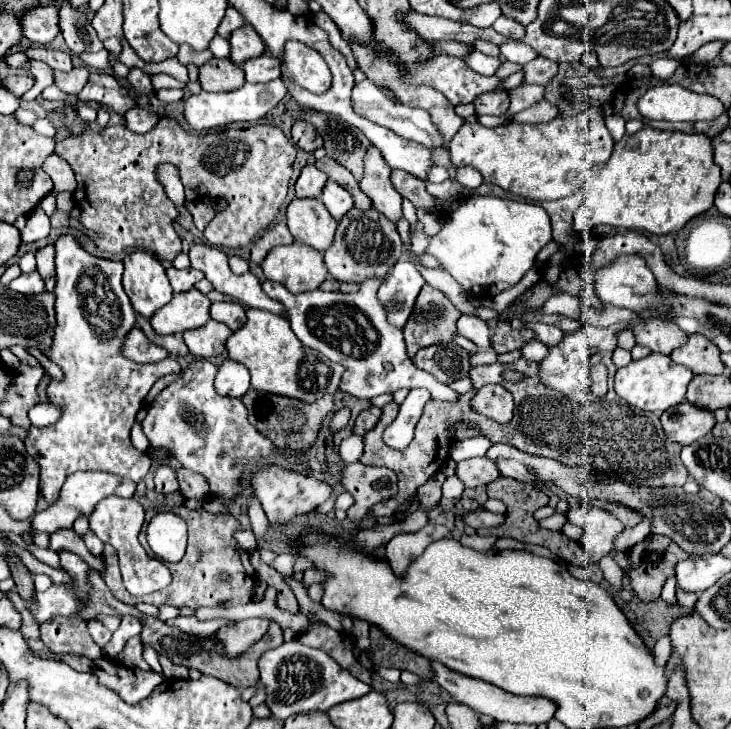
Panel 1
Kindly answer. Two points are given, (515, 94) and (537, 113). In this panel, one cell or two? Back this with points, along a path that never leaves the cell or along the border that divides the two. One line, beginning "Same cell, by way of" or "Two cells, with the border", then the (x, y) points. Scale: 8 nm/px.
Two cells, with the border (514, 115), (521, 110), (532, 107), (532, 105), (539, 104), (540, 101), (545, 99)

